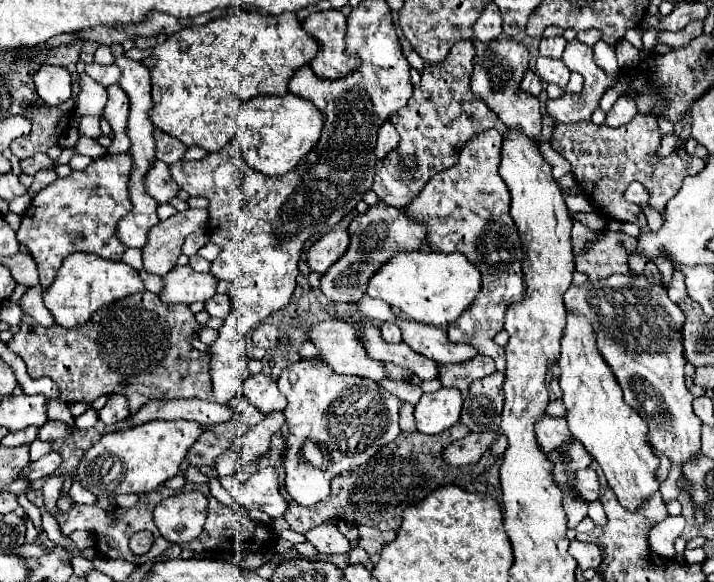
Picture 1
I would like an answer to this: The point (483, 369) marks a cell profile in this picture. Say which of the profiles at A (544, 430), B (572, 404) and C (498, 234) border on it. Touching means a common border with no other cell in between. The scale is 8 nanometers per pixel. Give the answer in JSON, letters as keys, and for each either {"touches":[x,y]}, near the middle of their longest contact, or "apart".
{"A":"apart","B":"apart","C":{"touches":[489,357]}}

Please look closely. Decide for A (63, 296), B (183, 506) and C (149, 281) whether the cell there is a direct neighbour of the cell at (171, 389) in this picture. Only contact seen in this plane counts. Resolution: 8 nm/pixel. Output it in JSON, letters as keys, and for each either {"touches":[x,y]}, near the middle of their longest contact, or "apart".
{"A":{"touches":[97,310]},"B":"apart","C":{"touches":[151,291]}}

